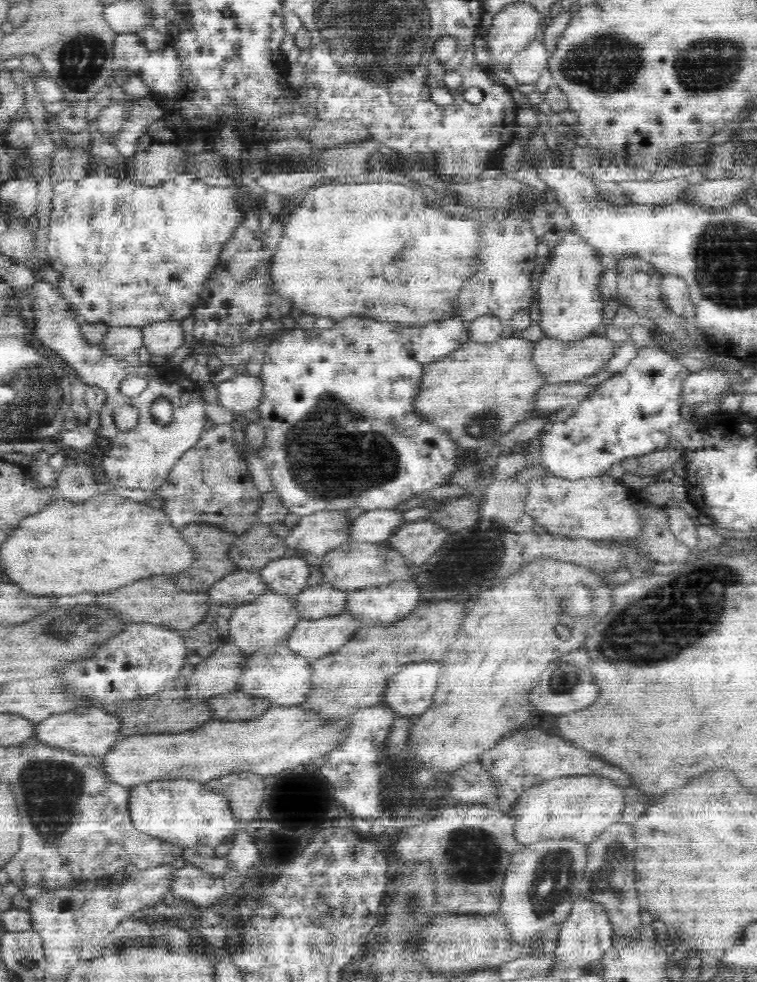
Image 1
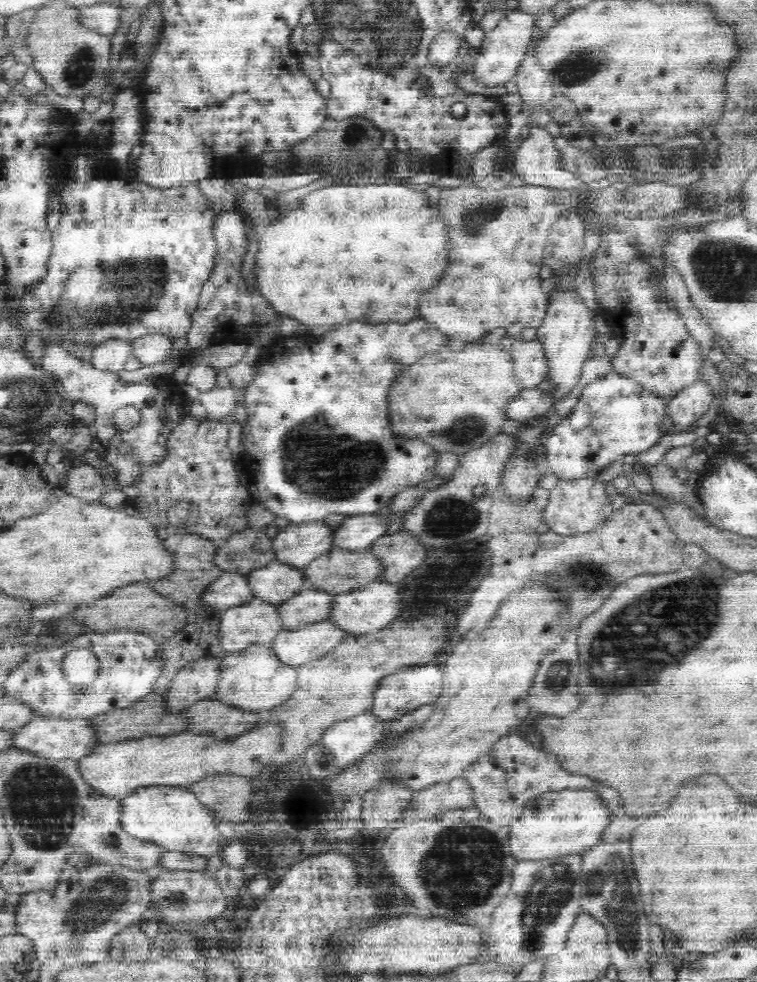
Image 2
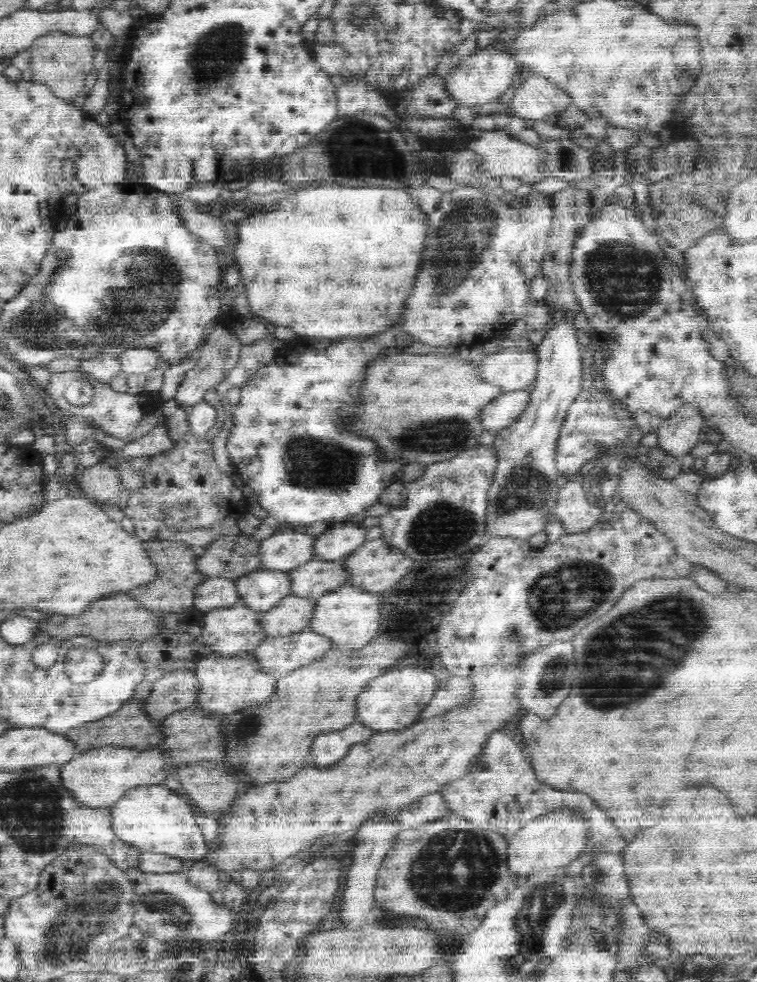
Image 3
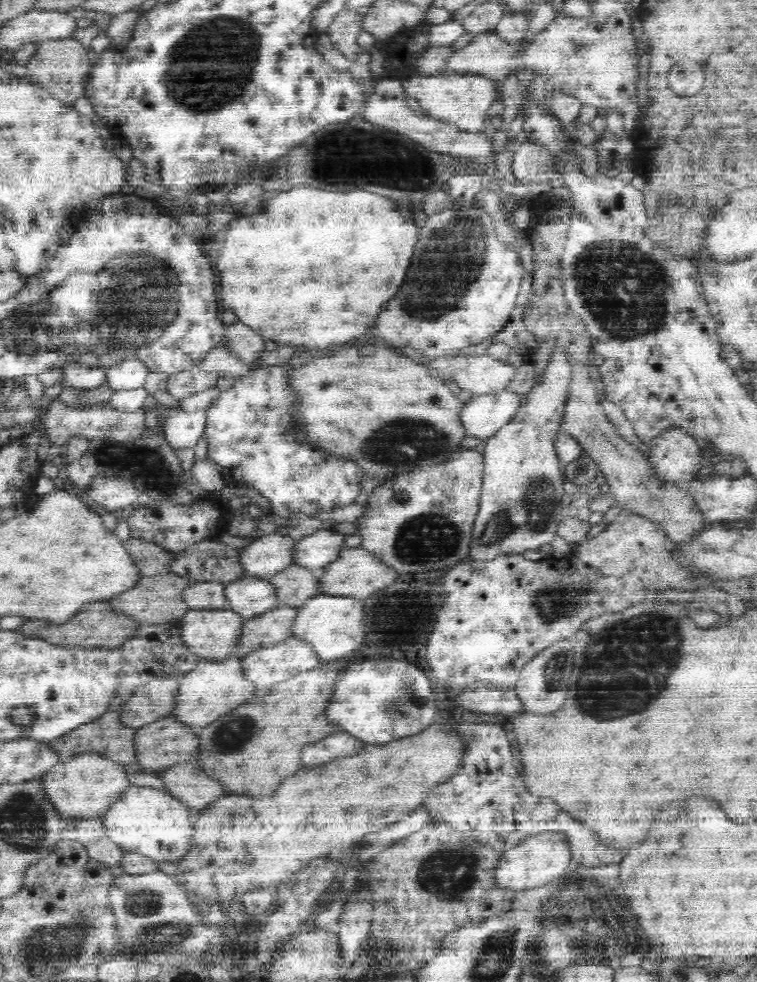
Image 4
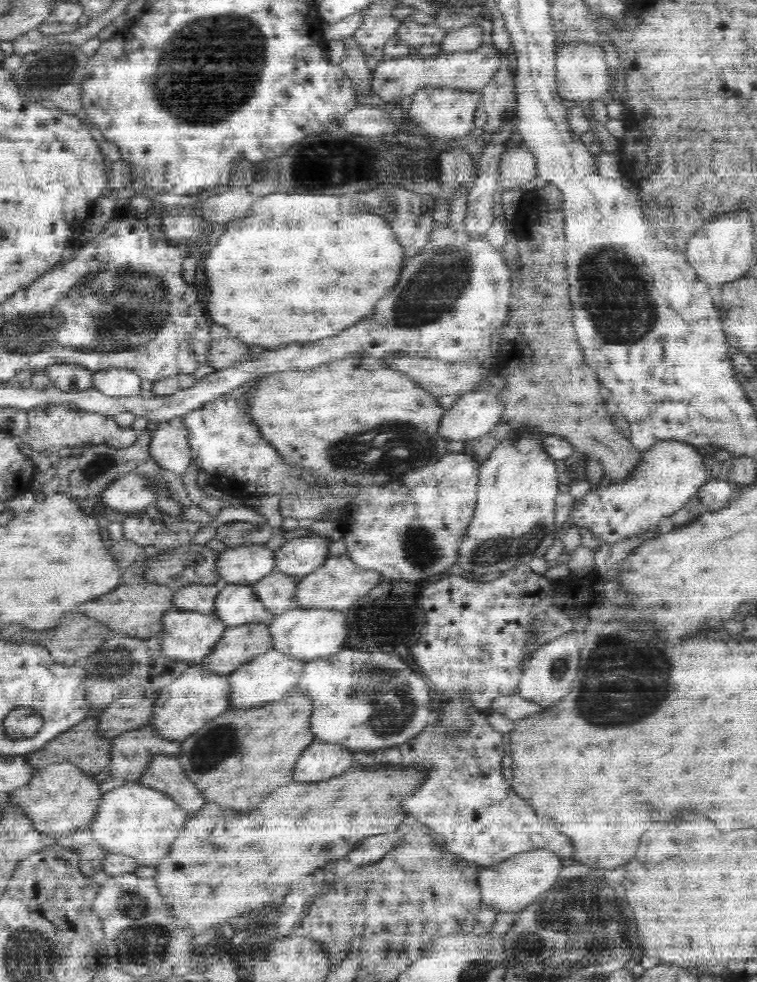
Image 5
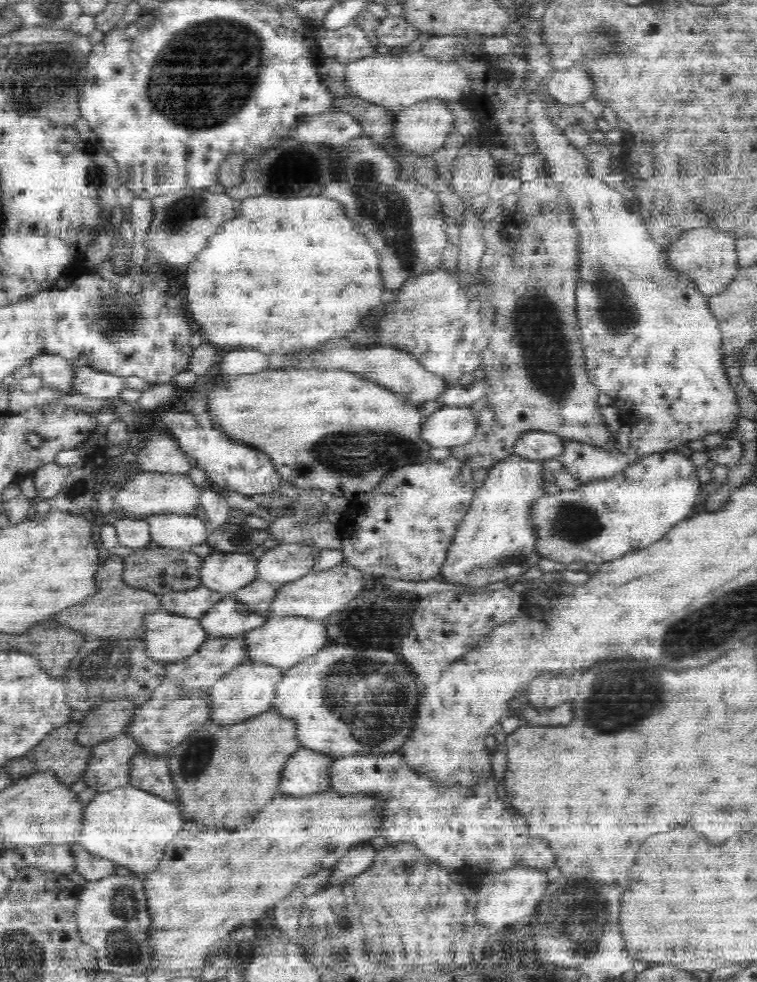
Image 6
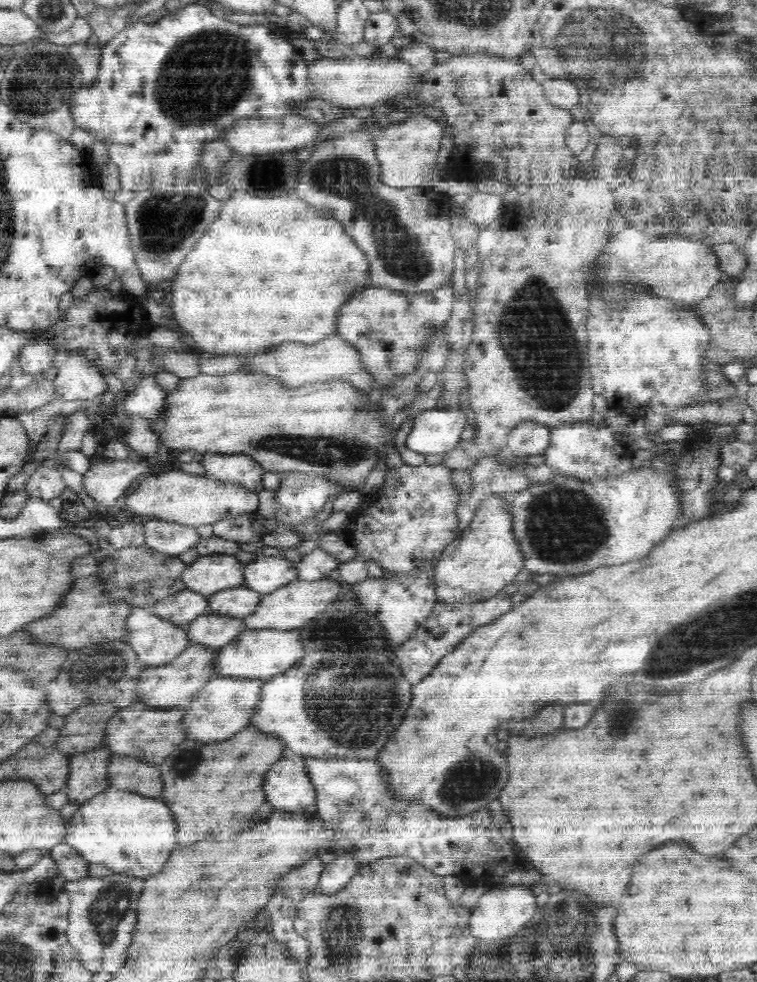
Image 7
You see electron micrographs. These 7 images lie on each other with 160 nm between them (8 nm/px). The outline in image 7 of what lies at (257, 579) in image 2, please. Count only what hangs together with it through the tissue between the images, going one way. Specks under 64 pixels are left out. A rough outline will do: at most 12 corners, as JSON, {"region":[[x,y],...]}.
{"region":[[208,612],[188,624],[191,642],[228,646],[246,617]]}

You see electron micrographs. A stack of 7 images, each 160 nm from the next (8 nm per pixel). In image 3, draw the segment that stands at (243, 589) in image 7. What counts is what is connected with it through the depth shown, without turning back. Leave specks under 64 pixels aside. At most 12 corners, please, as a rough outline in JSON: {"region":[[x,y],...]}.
{"region":[[314,558],[289,573],[316,599],[350,585],[345,559]]}

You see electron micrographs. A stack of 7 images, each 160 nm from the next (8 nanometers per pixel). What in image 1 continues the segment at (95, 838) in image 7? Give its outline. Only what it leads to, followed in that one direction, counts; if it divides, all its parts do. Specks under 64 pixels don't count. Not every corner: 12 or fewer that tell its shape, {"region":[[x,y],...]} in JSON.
{"region":[[185,776],[134,785],[140,833],[215,848],[241,831],[226,793]]}

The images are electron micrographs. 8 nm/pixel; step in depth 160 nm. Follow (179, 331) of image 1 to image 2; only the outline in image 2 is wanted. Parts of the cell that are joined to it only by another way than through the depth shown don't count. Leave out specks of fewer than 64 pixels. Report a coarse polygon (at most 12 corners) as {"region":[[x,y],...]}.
{"region":[[153,333],[133,341],[144,365],[168,360],[175,338]]}

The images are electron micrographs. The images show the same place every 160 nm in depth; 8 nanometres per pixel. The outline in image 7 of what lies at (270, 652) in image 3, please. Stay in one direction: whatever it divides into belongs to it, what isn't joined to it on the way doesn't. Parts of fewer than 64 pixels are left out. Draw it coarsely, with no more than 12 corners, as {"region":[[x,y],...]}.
{"region":[[216,676],[185,716],[187,738],[224,740],[251,724],[264,678]]}

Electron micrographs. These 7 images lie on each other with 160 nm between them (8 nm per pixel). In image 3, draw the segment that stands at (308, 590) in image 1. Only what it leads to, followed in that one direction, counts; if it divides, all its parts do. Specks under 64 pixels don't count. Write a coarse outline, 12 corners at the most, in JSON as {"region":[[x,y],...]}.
{"region":[[292,594],[263,611],[268,637],[300,632],[318,601]]}

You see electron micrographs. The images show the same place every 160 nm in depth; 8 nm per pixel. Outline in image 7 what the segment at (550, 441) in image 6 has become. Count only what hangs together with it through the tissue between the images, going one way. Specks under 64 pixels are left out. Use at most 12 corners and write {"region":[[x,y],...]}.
{"region":[[526,421],[508,435],[516,457],[542,456],[550,428]]}

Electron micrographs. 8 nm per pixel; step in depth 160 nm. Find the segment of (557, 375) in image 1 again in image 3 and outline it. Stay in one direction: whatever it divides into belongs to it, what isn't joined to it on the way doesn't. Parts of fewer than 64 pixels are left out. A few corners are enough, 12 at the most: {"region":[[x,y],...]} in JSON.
{"region":[[536,347],[482,357],[482,376],[506,392],[534,384]]}

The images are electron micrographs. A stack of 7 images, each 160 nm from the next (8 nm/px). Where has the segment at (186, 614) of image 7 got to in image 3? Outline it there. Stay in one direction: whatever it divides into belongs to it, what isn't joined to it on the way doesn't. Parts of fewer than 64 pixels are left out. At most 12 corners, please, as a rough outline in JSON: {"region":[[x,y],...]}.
{"region":[[208,577],[193,606],[206,613],[242,603],[235,580]]}

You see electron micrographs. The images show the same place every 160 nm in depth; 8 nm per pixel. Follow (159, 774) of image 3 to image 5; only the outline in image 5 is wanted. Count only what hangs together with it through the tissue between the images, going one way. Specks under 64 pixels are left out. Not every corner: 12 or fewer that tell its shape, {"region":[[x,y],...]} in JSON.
{"region":[[66,760],[13,796],[38,831],[71,838],[94,823],[106,793]]}

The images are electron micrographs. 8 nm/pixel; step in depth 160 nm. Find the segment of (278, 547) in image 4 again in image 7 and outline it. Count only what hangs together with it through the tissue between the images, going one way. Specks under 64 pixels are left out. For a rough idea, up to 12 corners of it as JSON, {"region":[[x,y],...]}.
{"region":[[236,555],[199,556],[182,575],[206,595],[245,584]]}

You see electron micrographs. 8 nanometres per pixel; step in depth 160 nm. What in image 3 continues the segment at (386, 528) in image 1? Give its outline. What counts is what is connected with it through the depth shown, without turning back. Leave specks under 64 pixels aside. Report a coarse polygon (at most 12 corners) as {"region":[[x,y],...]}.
{"region":[[334,523],[315,554],[343,560],[368,540],[362,523]]}

